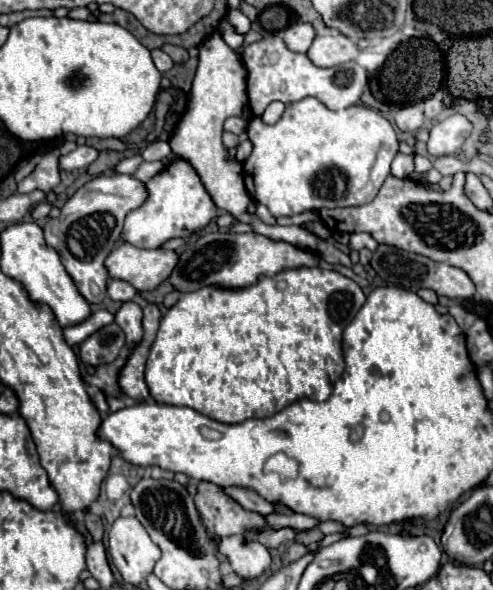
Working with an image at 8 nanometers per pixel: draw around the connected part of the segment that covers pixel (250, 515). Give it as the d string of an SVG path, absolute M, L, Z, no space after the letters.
M200 482L200 484L198 484L198 492L196 492L196 496L194 496L194 502L196 502L196 508L198 508L198 512L200 512L200 520L202 520L204 528L206 528L210 534L214 534L214 536L220 536L220 538L222 538L222 536L240 534L240 536L244 536L246 542L256 540L256 542L264 544L268 550L278 548L278 546L282 546L282 544L290 544L290 542L294 542L294 538L296 538L296 530L294 530L294 528L290 528L290 526L286 526L286 528L272 528L272 526L266 522L266 518L262 518L262 516L256 514L256 512L244 510L234 498L230 498L220 486L216 486L216 484L212 484L212 482Z

